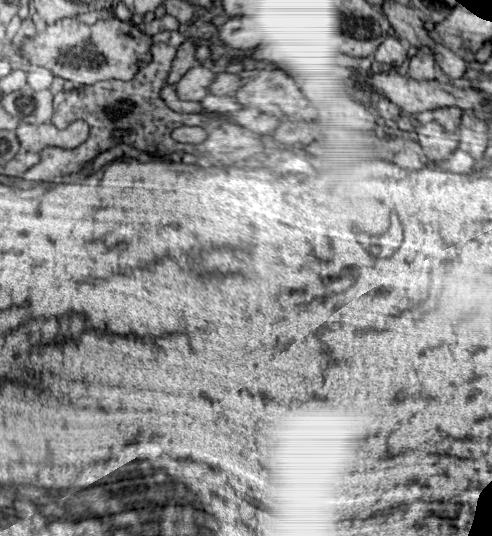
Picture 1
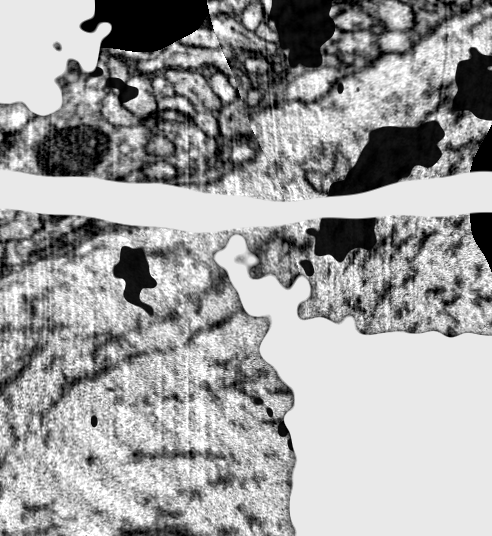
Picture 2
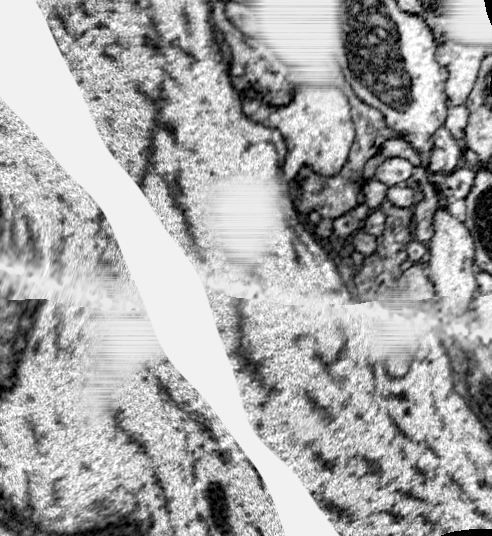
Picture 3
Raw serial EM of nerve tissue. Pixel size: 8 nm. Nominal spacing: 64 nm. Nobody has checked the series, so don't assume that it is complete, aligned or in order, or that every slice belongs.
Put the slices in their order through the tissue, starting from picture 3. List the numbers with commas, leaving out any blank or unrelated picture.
3, 1, 2

